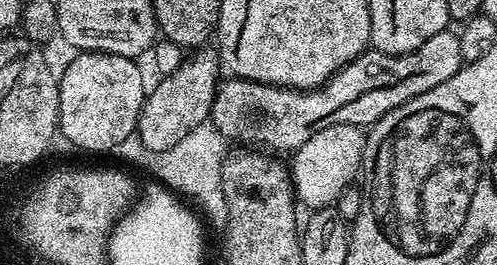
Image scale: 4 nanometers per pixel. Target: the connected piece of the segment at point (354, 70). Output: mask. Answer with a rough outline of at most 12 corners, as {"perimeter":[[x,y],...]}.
{"perimeter":[[458,32],[367,50],[318,88],[226,78],[223,141],[292,154],[448,82]]}

